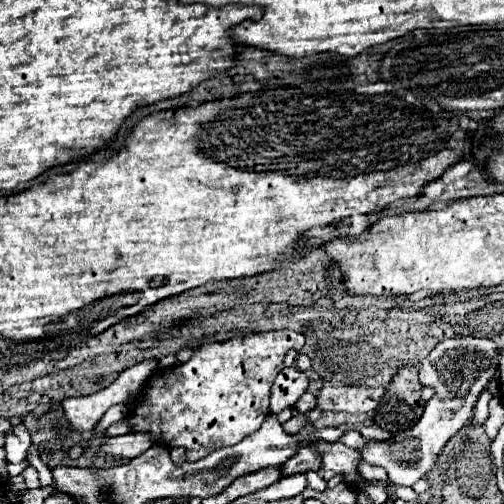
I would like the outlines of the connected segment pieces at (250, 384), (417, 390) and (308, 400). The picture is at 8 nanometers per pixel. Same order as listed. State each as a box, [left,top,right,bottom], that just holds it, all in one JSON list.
[[127,330,305,460],[375,364,425,432],[295,392,317,412]]

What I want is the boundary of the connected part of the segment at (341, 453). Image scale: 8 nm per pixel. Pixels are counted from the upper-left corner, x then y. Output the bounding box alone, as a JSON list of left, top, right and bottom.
[311,442,361,486]

